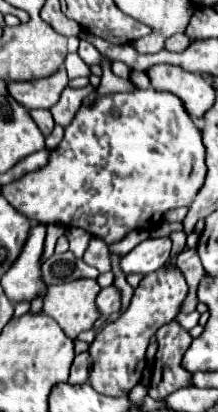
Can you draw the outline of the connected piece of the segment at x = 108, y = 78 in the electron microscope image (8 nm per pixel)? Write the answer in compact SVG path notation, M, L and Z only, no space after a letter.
M103 55L101 57L101 85L97 89L97 93L113 93L113 91L132 91L136 86L129 79L121 79L117 75L113 75L111 71L111 61Z

